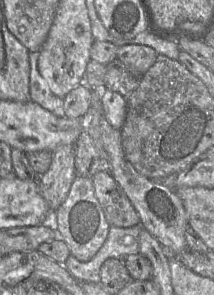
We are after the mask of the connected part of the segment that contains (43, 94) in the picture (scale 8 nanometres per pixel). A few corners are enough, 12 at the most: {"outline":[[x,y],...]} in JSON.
{"outline":[[39,51],[29,52],[30,100],[66,117],[54,95],[37,67]]}

